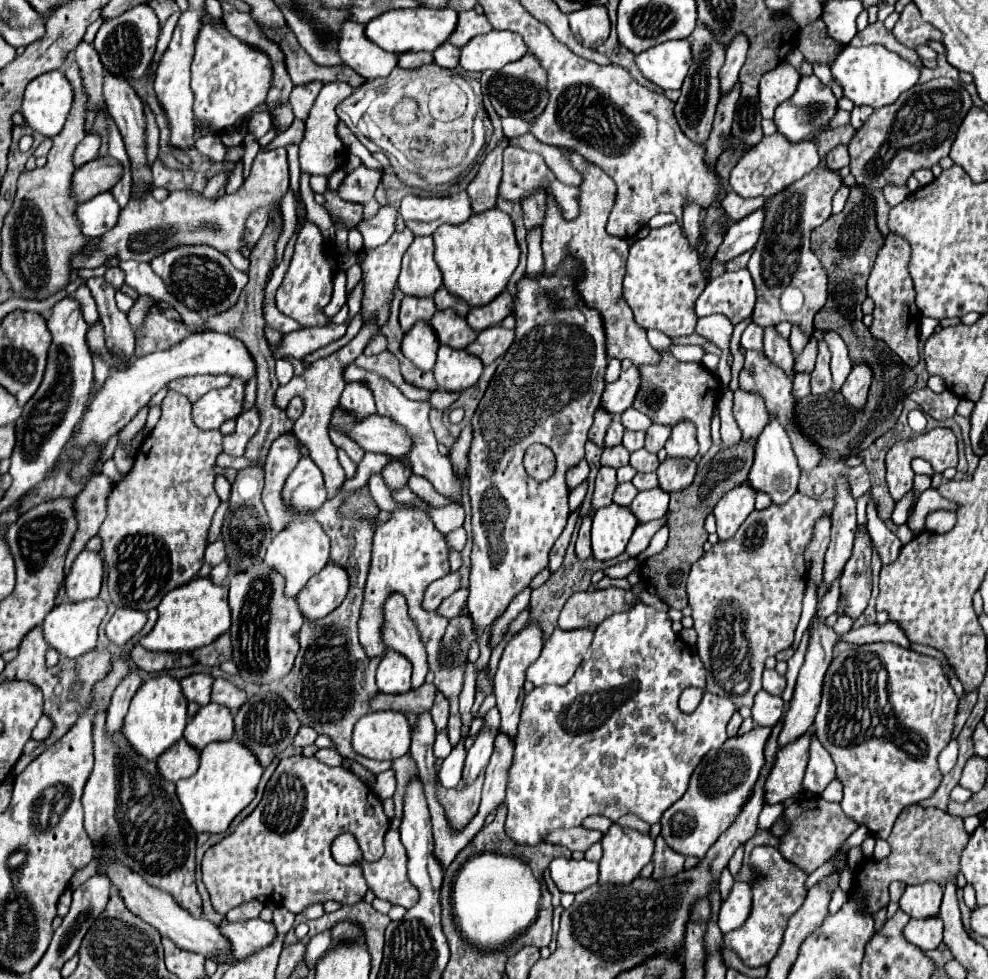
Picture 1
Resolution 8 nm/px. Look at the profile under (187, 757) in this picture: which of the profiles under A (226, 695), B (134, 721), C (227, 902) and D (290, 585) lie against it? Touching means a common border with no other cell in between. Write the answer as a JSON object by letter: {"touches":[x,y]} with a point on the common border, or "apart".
{"A":"apart","B":{"touches":[169,747]},"C":"apart","D":"apart"}

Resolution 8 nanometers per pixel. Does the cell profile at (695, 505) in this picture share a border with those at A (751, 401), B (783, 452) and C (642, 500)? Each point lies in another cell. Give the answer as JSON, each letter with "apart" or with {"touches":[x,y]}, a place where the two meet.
{"A":{"touches":[747,441]},"B":{"touches":[752,461]},"C":{"touches":[668,503]}}

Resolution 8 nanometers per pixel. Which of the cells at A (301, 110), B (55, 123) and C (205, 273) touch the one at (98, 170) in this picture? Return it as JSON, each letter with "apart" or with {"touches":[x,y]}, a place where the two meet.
{"A":"apart","B":"apart","C":"apart"}

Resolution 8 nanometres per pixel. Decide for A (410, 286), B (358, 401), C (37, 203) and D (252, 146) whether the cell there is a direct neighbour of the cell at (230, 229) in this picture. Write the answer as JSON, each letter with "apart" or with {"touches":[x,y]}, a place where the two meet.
{"A":"apart","B":"apart","C":{"touches":[72,259]},"D":{"touches":[252,162]}}

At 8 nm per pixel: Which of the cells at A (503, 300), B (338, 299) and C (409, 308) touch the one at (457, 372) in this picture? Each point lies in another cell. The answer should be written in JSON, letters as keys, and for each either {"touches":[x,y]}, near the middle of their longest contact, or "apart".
{"A":"apart","B":"apart","C":"apart"}

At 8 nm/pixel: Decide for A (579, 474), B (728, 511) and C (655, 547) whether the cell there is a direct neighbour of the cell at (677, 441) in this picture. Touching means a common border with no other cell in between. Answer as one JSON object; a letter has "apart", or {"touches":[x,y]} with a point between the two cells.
{"A":"apart","B":"apart","C":"apart"}

